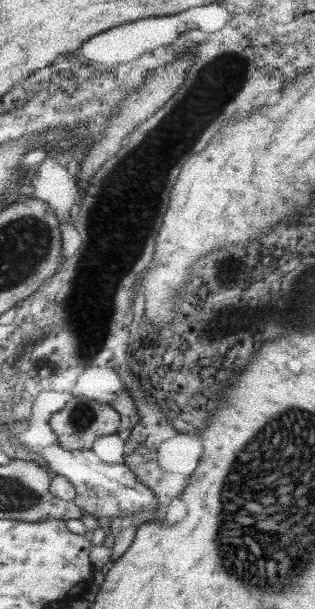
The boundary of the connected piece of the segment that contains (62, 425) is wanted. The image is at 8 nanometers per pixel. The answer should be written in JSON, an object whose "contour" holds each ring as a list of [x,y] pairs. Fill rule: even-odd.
{"contour":[[[73,395],[67,400],[64,407],[50,415],[48,425],[56,434],[56,441],[59,447],[65,450],[91,449],[91,444],[99,436],[120,432],[117,428],[119,424],[119,414],[109,405],[99,403],[85,398],[83,395]]]}

